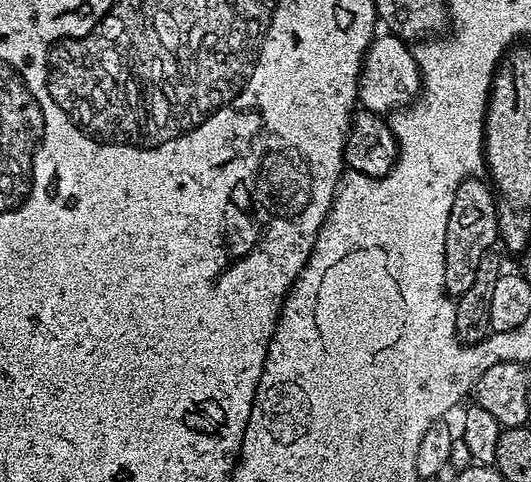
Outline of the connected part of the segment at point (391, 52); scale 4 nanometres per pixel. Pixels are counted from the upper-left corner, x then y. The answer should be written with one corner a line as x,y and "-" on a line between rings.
381,32
361,62
361,82
357,85
360,105
372,114
388,116
417,101
421,93
421,73
413,59
410,43
392,32

